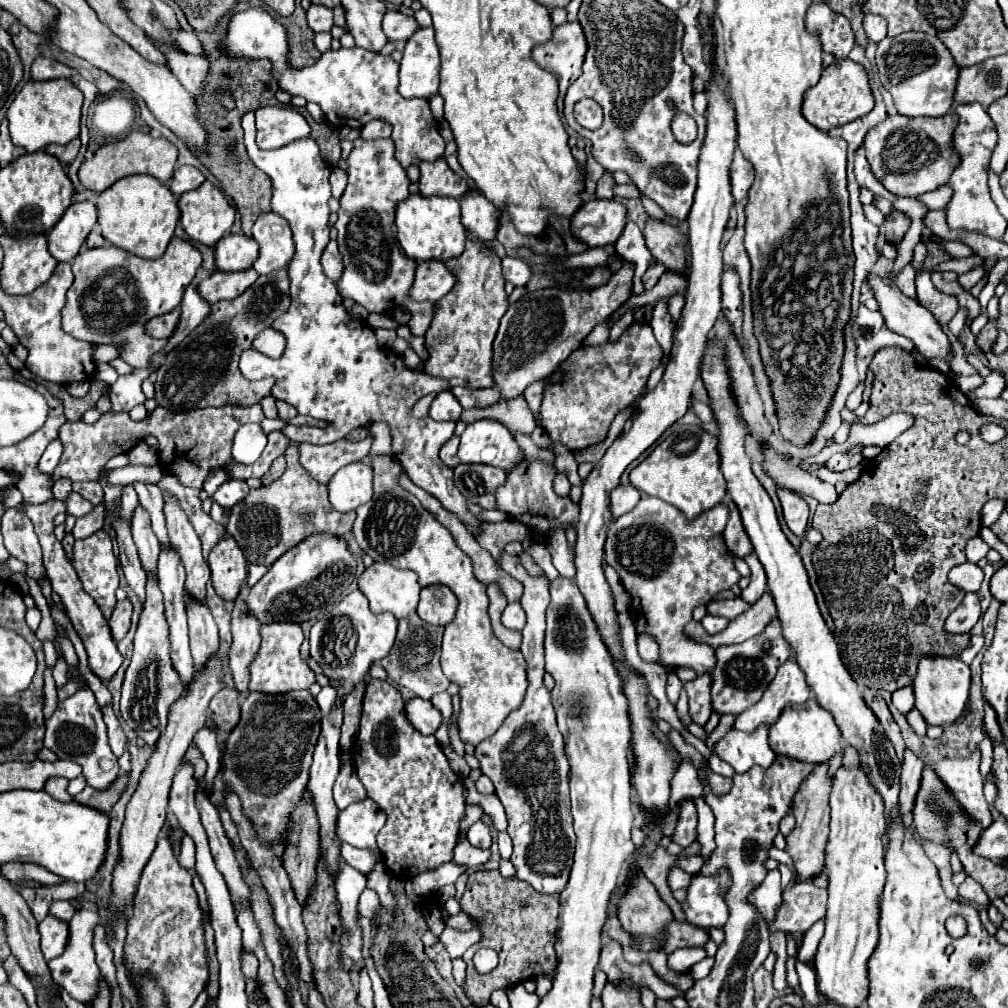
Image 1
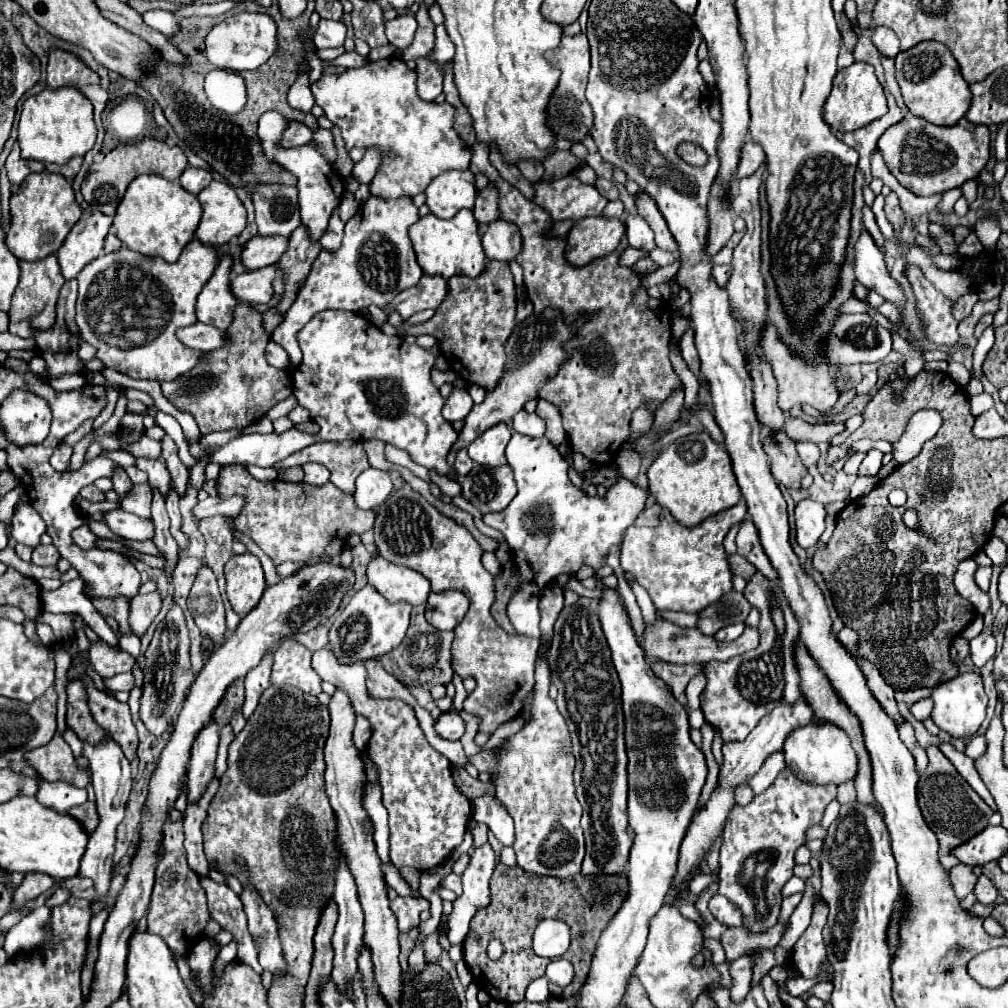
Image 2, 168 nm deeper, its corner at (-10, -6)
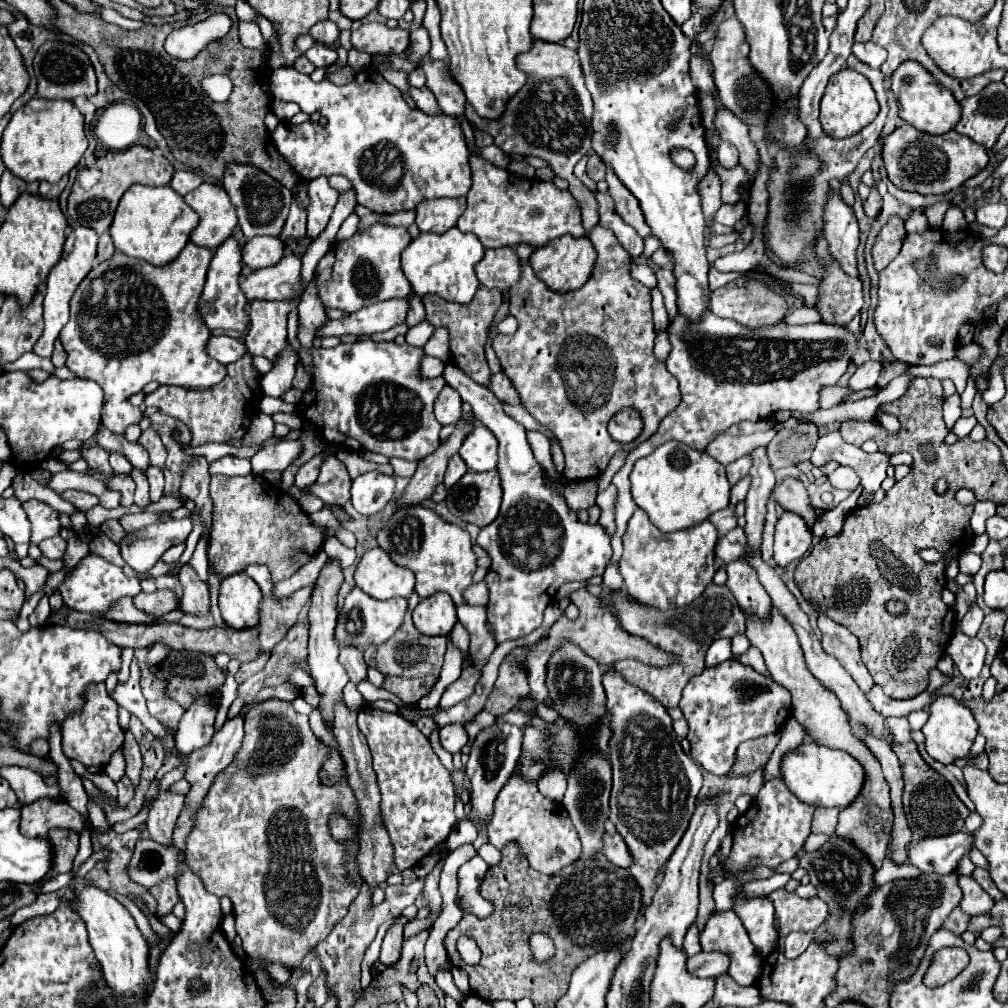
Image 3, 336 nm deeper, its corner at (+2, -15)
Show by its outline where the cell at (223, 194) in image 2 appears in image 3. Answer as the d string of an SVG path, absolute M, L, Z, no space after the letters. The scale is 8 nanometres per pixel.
M203 182L185 196L185 202L199 214L199 228L191 232L193 244L217 248L233 234L237 214L223 186Z

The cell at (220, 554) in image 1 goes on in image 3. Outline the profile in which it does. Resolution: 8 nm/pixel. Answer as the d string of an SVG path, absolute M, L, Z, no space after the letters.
M245 572L223 578L219 588L219 608L225 624L237 630L257 626L261 598L263 594L257 582L251 580Z

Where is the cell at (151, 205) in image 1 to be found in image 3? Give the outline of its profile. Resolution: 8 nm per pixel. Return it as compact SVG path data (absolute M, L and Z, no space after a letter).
M135 184L123 194L109 234L115 242L117 252L123 252L131 258L147 260L155 266L165 266L167 262L173 262L179 256L179 252L189 242L189 234L197 228L197 224L199 216L171 186Z

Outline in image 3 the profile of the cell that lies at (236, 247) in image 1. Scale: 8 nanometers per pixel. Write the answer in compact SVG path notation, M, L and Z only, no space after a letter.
M259 236L243 246L243 262L253 270L275 266L283 256L285 244L279 236Z

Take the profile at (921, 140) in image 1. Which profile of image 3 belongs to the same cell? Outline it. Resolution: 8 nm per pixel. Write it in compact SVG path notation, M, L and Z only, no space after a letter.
M911 124L899 126L893 134L885 138L883 144L883 164L889 180L903 190L919 194L945 194L963 186L965 180L981 172L989 162L989 156L981 144L957 134L955 130L933 136L919 132Z

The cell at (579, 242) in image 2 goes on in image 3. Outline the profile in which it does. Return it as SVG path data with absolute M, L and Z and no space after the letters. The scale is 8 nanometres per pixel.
M561 236L549 244L545 244L545 248L535 248L535 252L529 258L529 266L533 268L535 276L547 284L549 290L553 292L571 292L581 288L587 278L589 272L593 270L593 260L597 258L595 248L591 244L589 238L571 238L571 236Z

